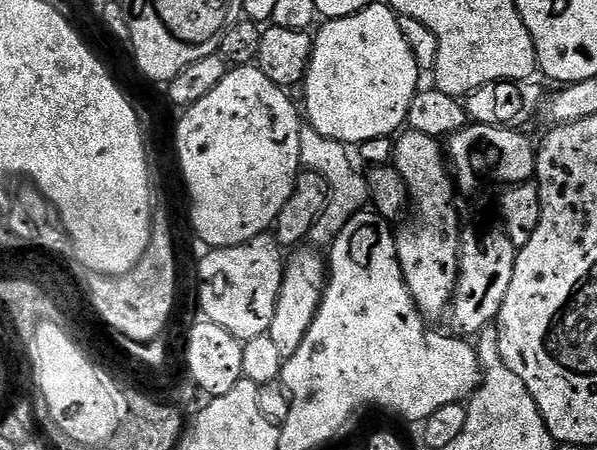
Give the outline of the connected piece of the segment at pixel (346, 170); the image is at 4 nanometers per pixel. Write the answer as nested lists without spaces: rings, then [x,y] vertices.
[[[308,126],[302,127],[299,134],[299,154],[301,163],[308,171],[317,172],[327,182],[329,187],[329,201],[325,207],[325,213],[315,222],[315,226],[309,231],[309,240],[312,243],[332,245],[335,238],[351,222],[351,218],[357,215],[370,203],[369,181],[364,171],[353,165],[353,160],[349,157],[350,149],[346,145],[335,142],[335,138],[323,138],[319,130]]]

